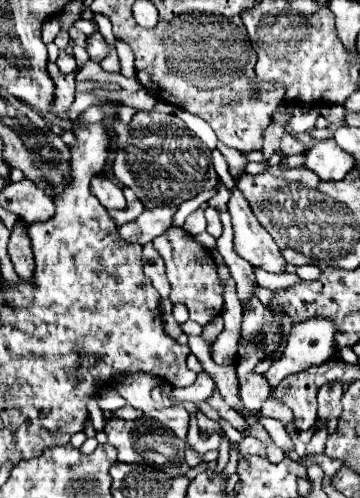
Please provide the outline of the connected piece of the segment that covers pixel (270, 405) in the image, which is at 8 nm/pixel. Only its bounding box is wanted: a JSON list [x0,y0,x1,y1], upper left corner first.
[260,394,292,424]

